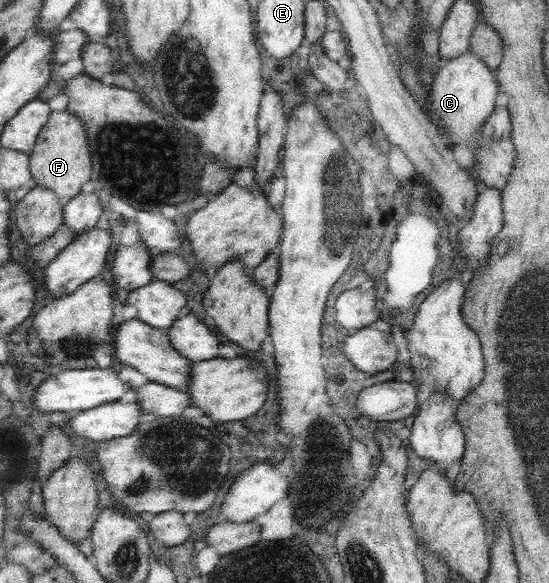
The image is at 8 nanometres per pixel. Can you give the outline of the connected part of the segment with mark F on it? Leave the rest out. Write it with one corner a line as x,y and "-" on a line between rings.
64,110
50,111
47,121
36,135
28,153
28,170
35,186
55,193
59,206
63,208
71,198
80,193
83,183
91,175
91,158
83,124
74,115

